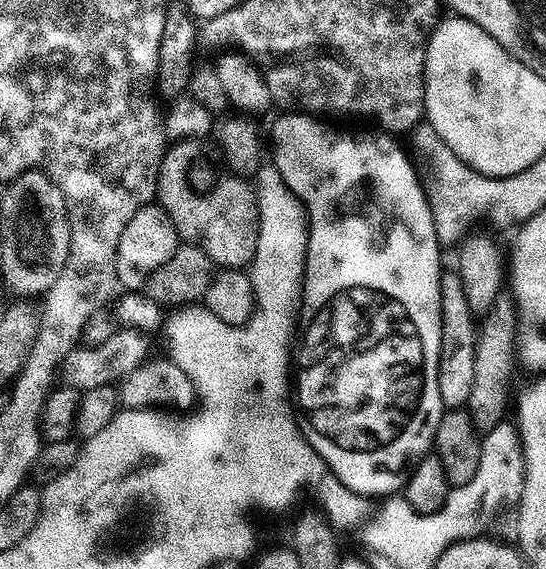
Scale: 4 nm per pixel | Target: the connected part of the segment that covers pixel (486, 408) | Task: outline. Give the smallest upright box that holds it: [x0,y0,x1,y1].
[466,294,516,434]

